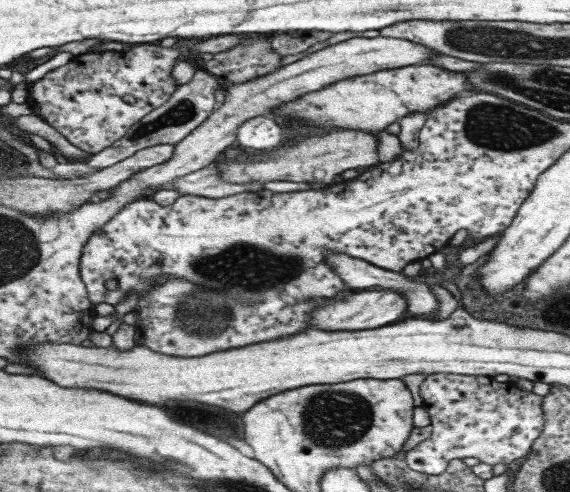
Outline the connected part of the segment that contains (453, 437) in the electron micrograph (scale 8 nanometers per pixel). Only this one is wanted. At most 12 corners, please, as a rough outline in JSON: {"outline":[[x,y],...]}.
{"outline":[[429,374],[421,474],[531,451],[543,397],[483,375]]}

